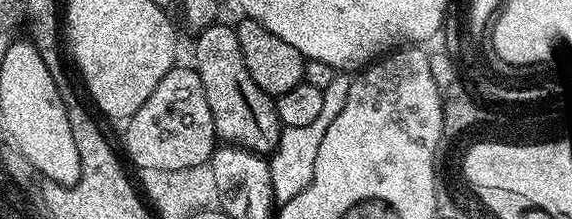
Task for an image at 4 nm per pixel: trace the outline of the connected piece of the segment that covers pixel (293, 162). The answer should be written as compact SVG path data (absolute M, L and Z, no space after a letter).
M337 75L331 80L324 89L323 108L312 123L307 123L307 127L282 128L281 137L277 140L277 148L268 158L274 202L284 203L295 199L295 195L299 195L299 191L303 191L311 183L315 175L315 158L319 155L319 143L323 143L323 135L327 135L327 127L331 127L335 115L343 111L343 103L347 103L349 82L350 78L345 75Z

